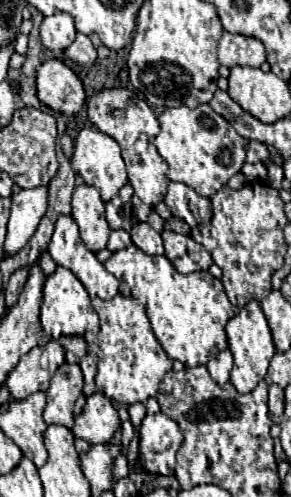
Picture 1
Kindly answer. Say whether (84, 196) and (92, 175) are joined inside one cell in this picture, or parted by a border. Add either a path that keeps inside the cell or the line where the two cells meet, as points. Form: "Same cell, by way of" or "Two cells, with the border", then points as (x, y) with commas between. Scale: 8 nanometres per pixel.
Two cells, with the border (79, 181), (84, 182), (90, 187), (96, 187), (105, 204)

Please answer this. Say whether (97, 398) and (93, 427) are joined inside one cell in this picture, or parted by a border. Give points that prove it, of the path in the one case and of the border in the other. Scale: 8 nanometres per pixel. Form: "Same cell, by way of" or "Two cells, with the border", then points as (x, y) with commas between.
Same cell, by way of (93, 413)

